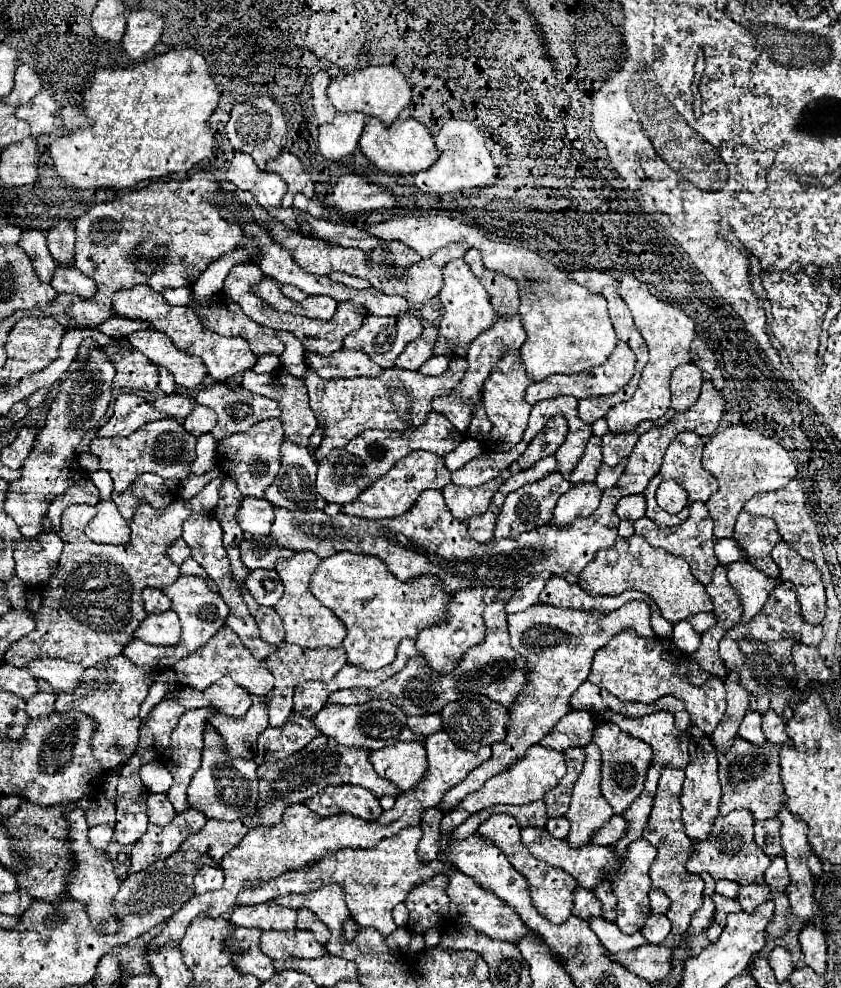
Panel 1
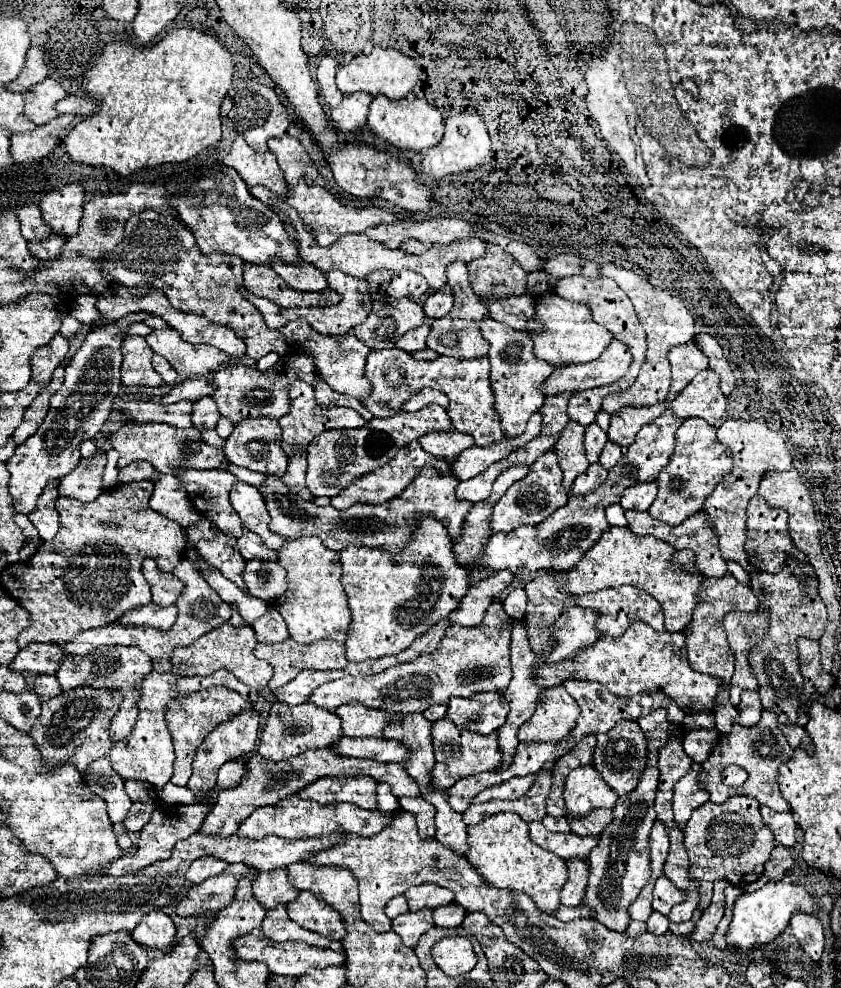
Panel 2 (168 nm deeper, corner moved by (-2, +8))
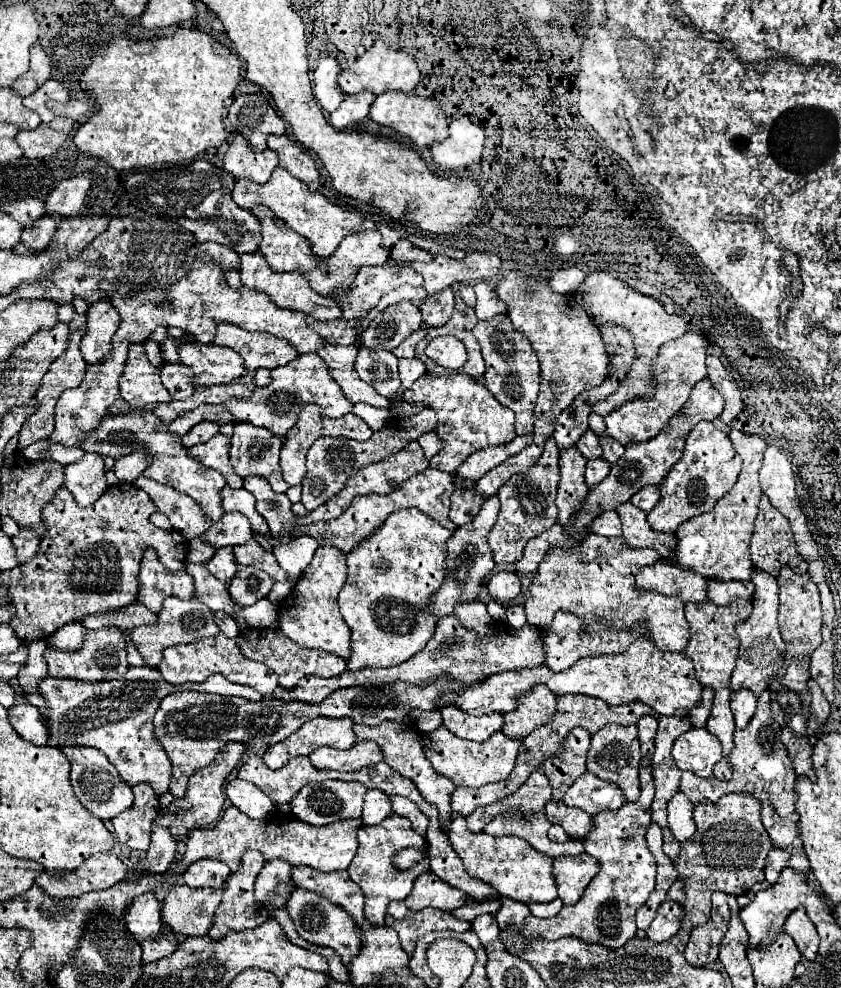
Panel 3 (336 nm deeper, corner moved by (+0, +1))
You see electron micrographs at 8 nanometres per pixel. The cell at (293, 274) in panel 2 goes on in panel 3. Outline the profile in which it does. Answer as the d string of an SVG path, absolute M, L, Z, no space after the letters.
M255 206L251 210L253 216L259 218L261 222L261 244L259 250L265 254L267 262L271 262L271 268L275 272L293 272L293 270L301 270L307 274L311 288L325 292L325 296L333 296L335 290L339 288L347 288L361 266L379 266L383 262L389 260L389 250L383 246L383 238L379 234L379 230L361 230L361 232L353 232L351 236L347 236L339 248L335 250L333 256L329 258L319 258L315 256L315 252L311 250L311 244L305 236L299 236L297 232L289 230L289 228L277 228L273 214L265 208L265 206Z

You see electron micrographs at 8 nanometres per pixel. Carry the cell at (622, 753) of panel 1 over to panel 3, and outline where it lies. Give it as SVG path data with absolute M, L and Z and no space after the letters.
M607 724L599 732L593 734L589 756L587 756L587 770L607 782L615 782L625 792L629 802L637 802L641 796L639 762L641 762L641 752L639 752L639 740L637 740L635 726Z

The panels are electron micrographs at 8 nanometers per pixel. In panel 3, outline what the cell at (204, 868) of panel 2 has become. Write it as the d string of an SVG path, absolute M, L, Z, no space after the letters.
M203 858L193 862L185 874L183 880L187 886L197 888L197 886L207 886L207 888L221 888L223 882L227 880L231 868L219 860L213 858Z

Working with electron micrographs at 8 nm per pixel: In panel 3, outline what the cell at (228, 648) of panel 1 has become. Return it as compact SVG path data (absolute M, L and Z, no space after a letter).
M217 634L213 638L201 638L201 640L191 642L191 644L179 644L179 646L165 648L163 660L157 666L157 670L163 674L163 678L169 684L175 684L175 686L185 684L185 682L203 682L211 674L223 674L229 682L251 686L257 692L261 692L263 696L273 694L273 690L279 686L277 674L271 668L267 668L261 662L251 662L249 658L243 658L235 640L227 638L225 634Z

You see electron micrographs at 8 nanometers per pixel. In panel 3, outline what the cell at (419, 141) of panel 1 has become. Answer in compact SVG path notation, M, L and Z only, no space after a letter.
M383 92L371 104L371 118L383 126L393 128L401 136L407 136L419 148L429 148L431 144L445 140L449 134L447 116L433 98L421 98L421 96L413 96L413 94L409 96L403 92Z

